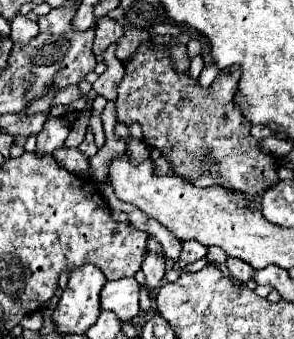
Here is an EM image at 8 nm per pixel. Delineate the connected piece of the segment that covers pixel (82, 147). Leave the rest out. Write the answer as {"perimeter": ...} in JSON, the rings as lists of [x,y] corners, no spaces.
{"perimeter":[[[89,127],[87,129],[87,133],[85,135],[84,141],[78,146],[78,149],[87,156],[90,166],[90,160],[91,158],[97,153],[98,147],[96,146],[94,134],[92,129]]]}

